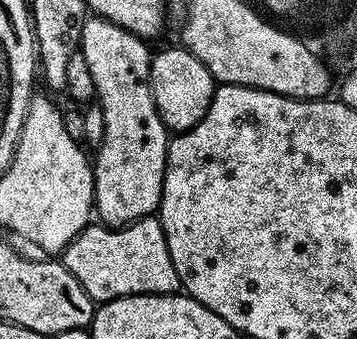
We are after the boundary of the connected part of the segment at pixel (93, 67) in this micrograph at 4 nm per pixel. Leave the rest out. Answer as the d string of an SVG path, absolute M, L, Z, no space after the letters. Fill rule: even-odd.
M87 18L82 30L82 46L80 53L84 61L88 61L88 69L92 73L96 101L104 113L104 137L96 149L98 156L93 156L94 169L94 209L99 219L107 227L125 227L137 219L153 216L162 204L164 189L164 173L166 172L166 144L168 132L160 113L156 109L156 101L150 88L150 60L147 40L139 35L128 33L120 25L107 19Z

